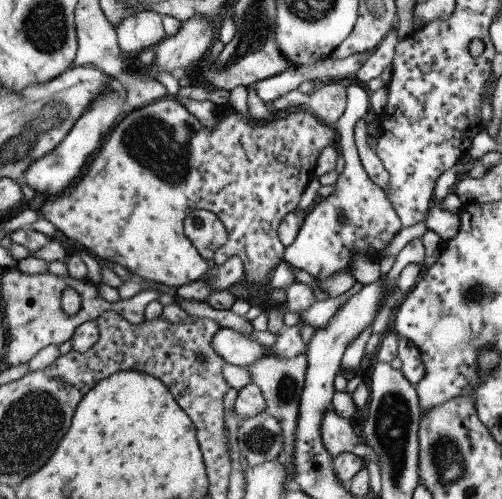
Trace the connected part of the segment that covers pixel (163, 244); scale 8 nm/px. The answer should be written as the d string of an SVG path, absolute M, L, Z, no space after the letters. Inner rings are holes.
M167 97L167 99L161 99L149 107L143 107L139 111L133 111L131 115L123 115L121 121L117 123L115 131L111 133L109 139L105 139L107 143L103 145L103 149L93 157L93 161L89 163L85 175L69 189L65 191L63 195L59 197L47 197L45 201L45 207L43 207L43 217L49 219L65 237L77 241L79 245L83 245L87 251L91 251L91 255L101 261L101 263L109 263L109 265L115 265L119 263L121 267L125 267L137 281L139 279L145 279L145 281L155 281L155 283L161 283L161 285L167 285L167 287L175 287L175 289L181 289L181 287L187 287L195 281L199 281L207 267L211 265L223 265L229 257L239 257L243 261L243 279L247 285L255 285L255 287L265 287L271 279L271 275L275 273L275 267L285 259L285 247L279 239L279 223L283 221L283 217L291 211L297 209L299 201L301 201L301 195L307 187L307 183L315 177L315 165L317 165L317 159L321 155L321 151L325 147L331 147L337 143L337 131L335 127L329 127L325 125L323 121L319 121L311 111L293 111L293 113L287 113L285 117L271 117L267 123L251 123L249 121L249 115L241 115L241 113L235 113L233 109L229 109L227 115L221 115L219 117L219 123L213 127L213 129L207 129L195 115L191 115L191 111L179 101L179 97ZM193 211L209 211L209 213L215 213L221 221L223 221L223 227L227 231L227 241L225 245L221 245L219 249L215 249L213 253L213 259L211 263L207 261L201 261L197 259L197 249L193 247L191 243L191 237L187 235L187 219L191 217Z

